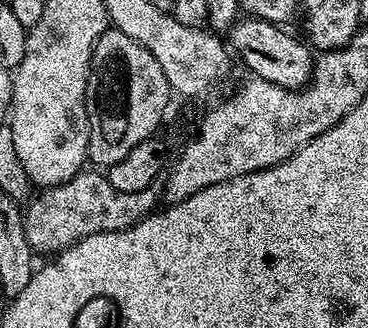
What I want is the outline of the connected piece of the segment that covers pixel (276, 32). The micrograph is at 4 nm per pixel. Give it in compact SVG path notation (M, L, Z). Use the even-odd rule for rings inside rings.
M241 17L234 23L227 39L231 47L233 42L232 50L235 55L237 50L237 55L245 62L250 76L271 81L271 85L279 85L283 89L292 91L304 88L313 78L315 55L310 44L300 38L297 40L284 26L268 23L266 19Z

